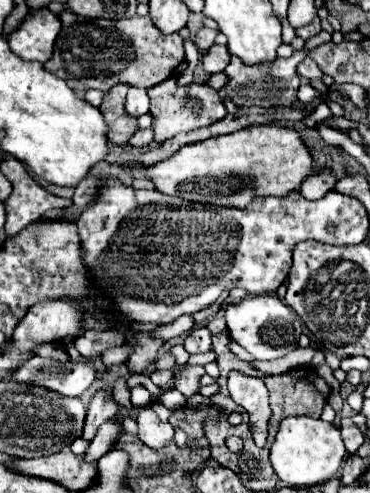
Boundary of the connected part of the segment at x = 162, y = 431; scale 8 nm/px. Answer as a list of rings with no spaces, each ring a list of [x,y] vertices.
[[[151,408],[139,412],[137,426],[139,440],[143,440],[151,450],[161,450],[161,446],[167,446],[167,442],[173,440],[173,426],[161,422]]]

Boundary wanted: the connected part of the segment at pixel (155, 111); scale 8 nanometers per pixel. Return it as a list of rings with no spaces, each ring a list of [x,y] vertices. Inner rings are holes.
[[[167,78],[165,82],[149,88],[149,98],[151,98],[155,142],[159,142],[159,144],[163,144],[165,140],[173,138],[179,132],[189,132],[189,130],[197,130],[203,126],[211,126],[227,116],[223,98],[217,94],[217,90],[213,90],[205,84],[193,82],[185,88],[181,88],[175,84],[175,78]]]

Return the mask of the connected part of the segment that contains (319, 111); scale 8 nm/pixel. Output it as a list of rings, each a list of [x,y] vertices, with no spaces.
[[[321,103],[318,105],[311,115],[304,118],[302,122],[307,126],[315,127],[320,121],[325,120],[331,115],[328,104]]]

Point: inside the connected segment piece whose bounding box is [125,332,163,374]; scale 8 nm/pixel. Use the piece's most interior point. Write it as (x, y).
(143, 356)

